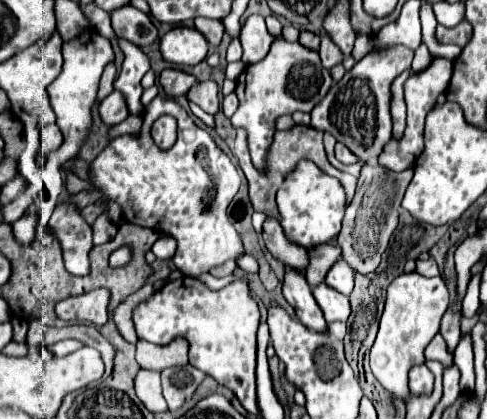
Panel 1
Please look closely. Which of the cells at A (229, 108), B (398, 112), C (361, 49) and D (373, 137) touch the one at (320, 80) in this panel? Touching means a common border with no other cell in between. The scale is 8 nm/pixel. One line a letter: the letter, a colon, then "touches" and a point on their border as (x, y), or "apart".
A: touches (238, 104)
B: apart
C: apart
D: touches (322, 98)

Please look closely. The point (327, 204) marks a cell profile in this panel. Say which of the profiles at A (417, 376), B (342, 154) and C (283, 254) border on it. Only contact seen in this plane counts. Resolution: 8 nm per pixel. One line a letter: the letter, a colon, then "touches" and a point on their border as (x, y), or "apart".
A: apart
B: apart
C: touches (292, 238)

